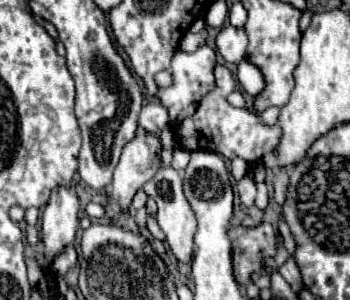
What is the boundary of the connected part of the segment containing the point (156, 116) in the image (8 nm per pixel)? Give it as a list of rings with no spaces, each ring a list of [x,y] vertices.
[[[149,101],[141,107],[137,123],[147,133],[157,133],[157,131],[163,131],[169,125],[169,117],[167,117],[165,107],[159,101]]]

